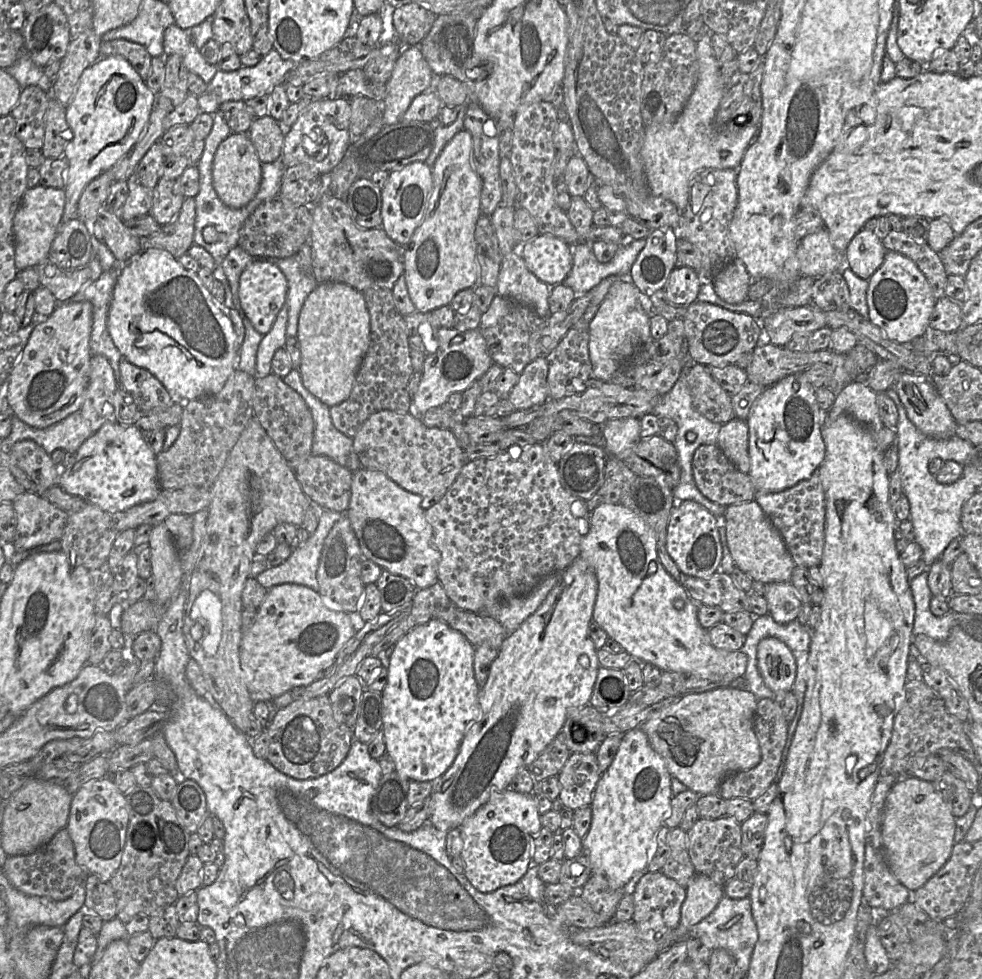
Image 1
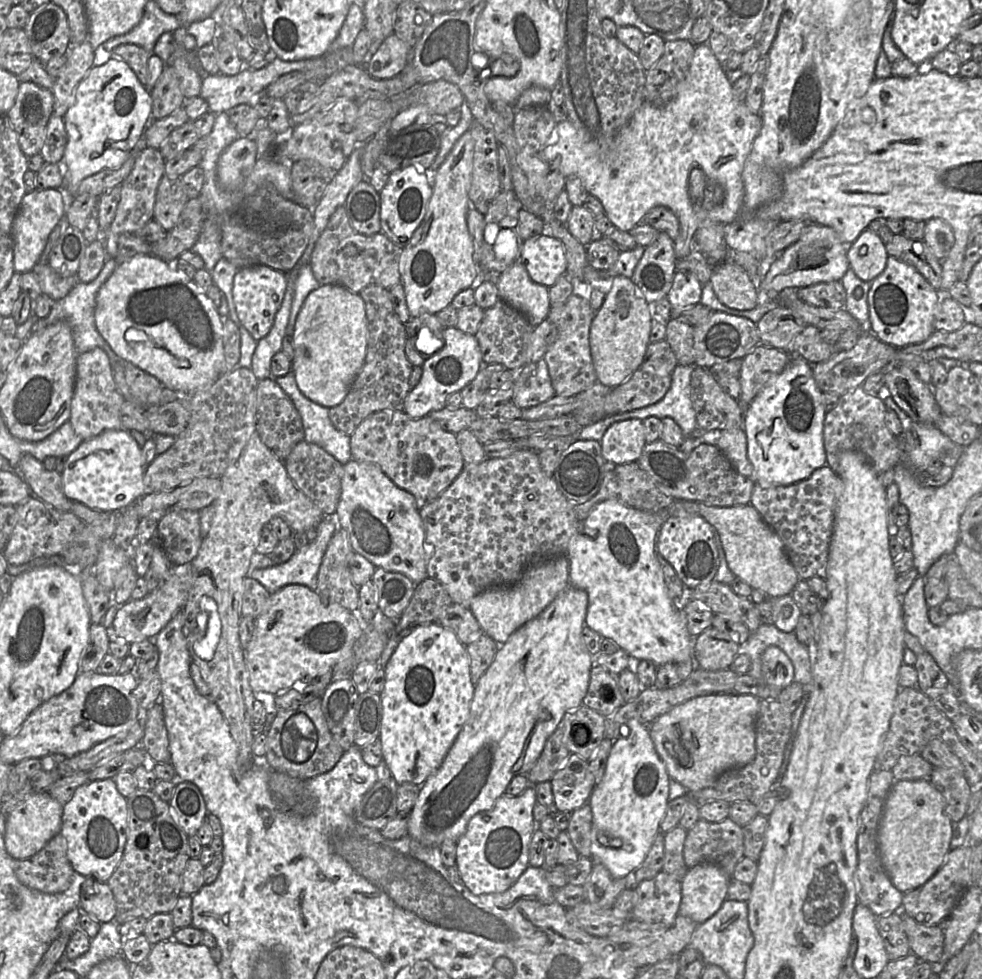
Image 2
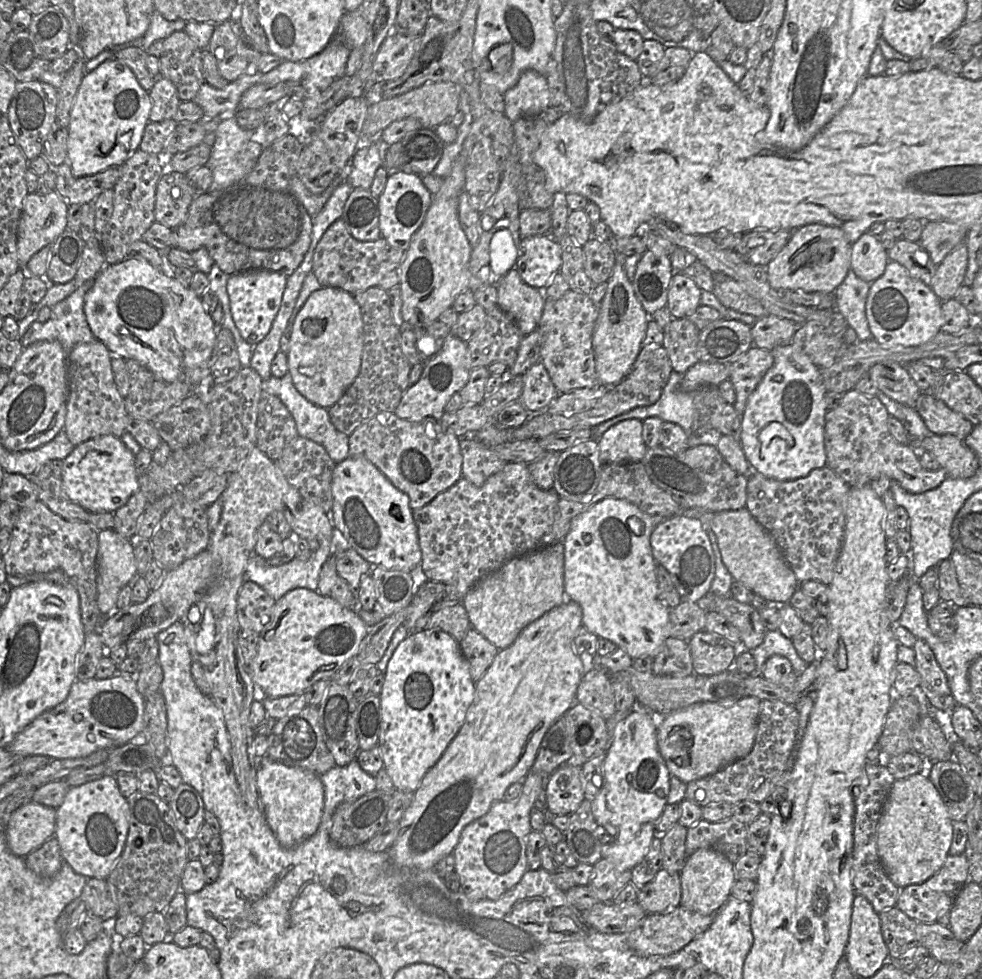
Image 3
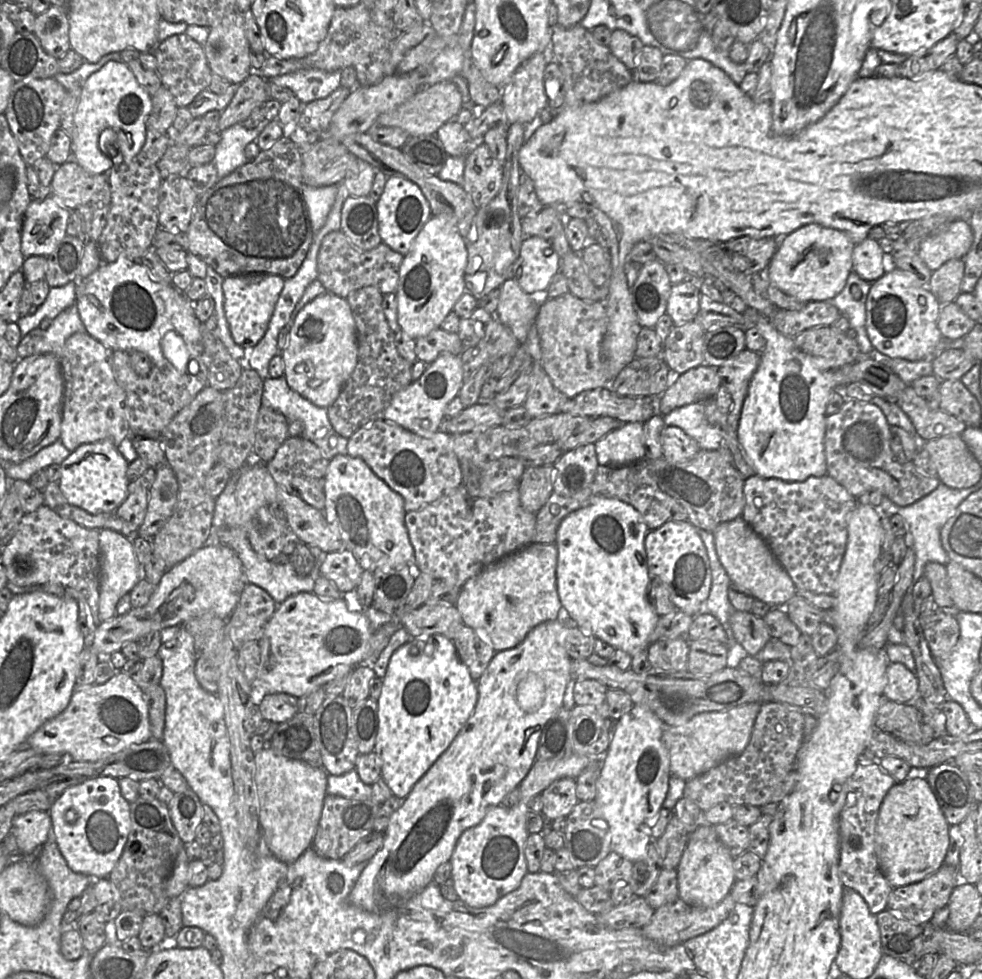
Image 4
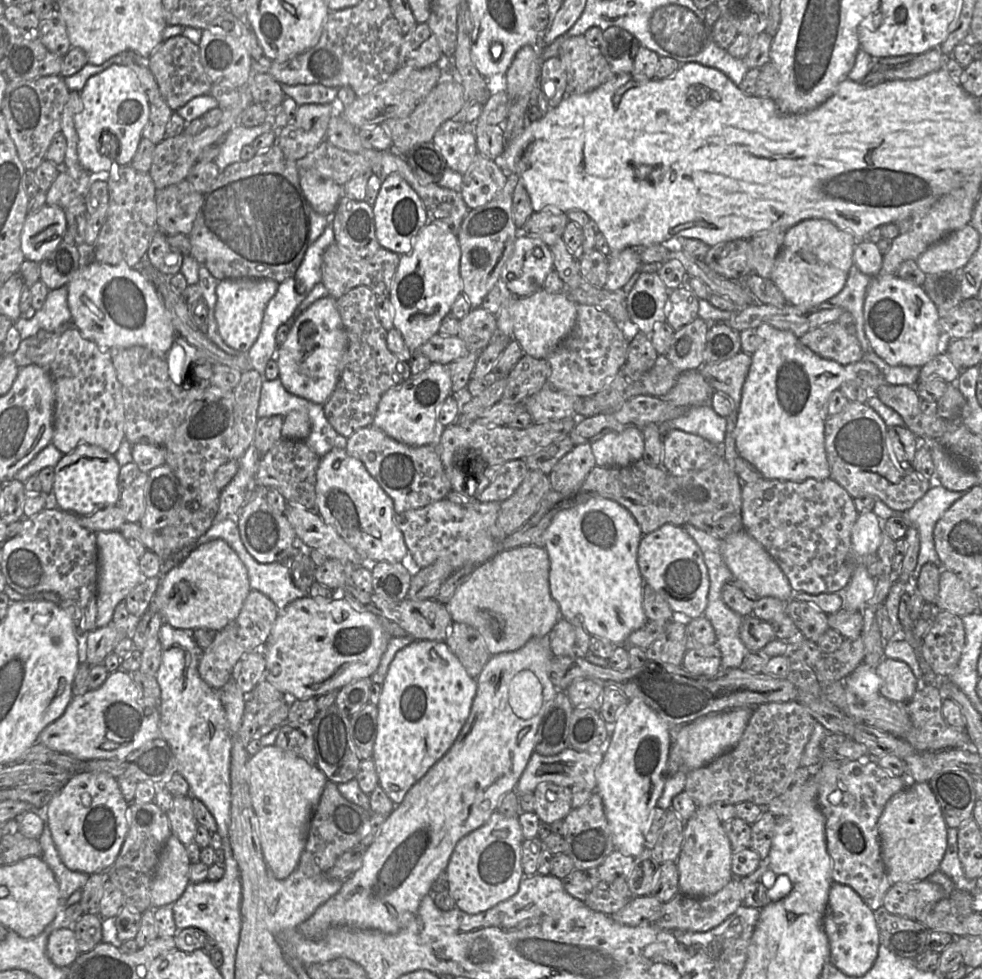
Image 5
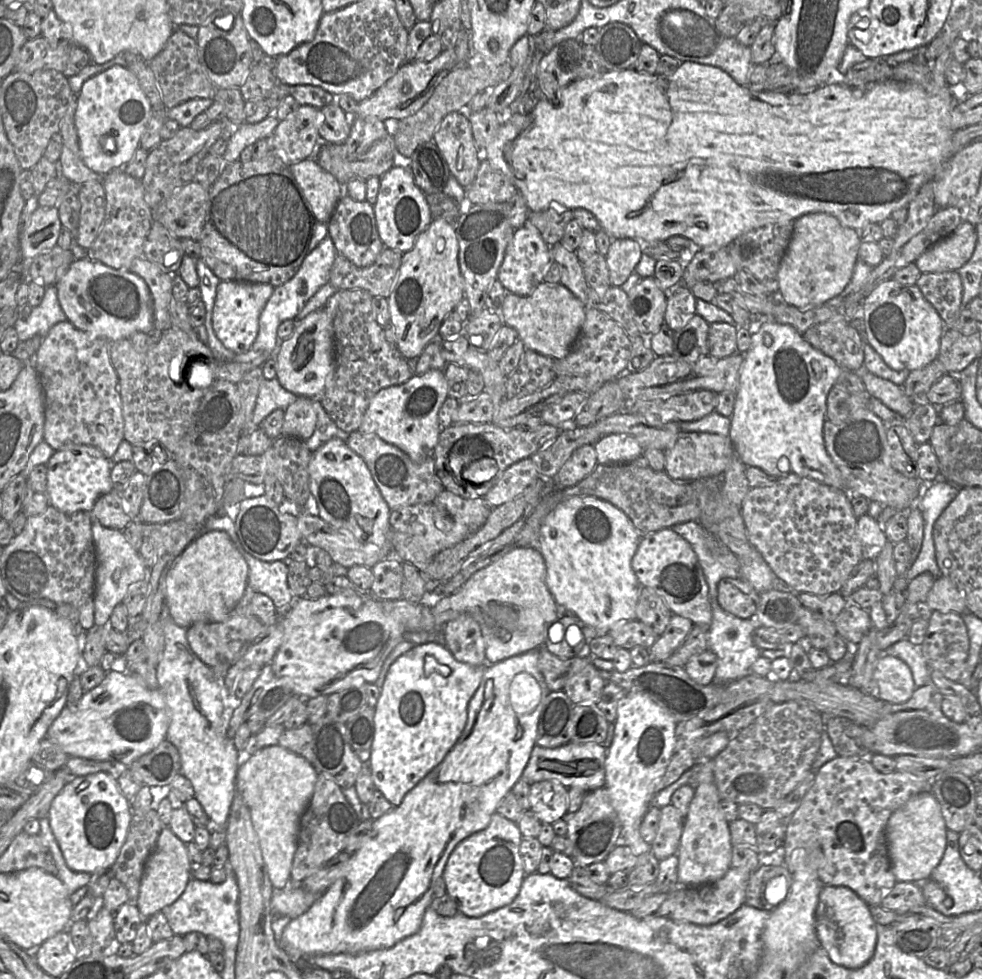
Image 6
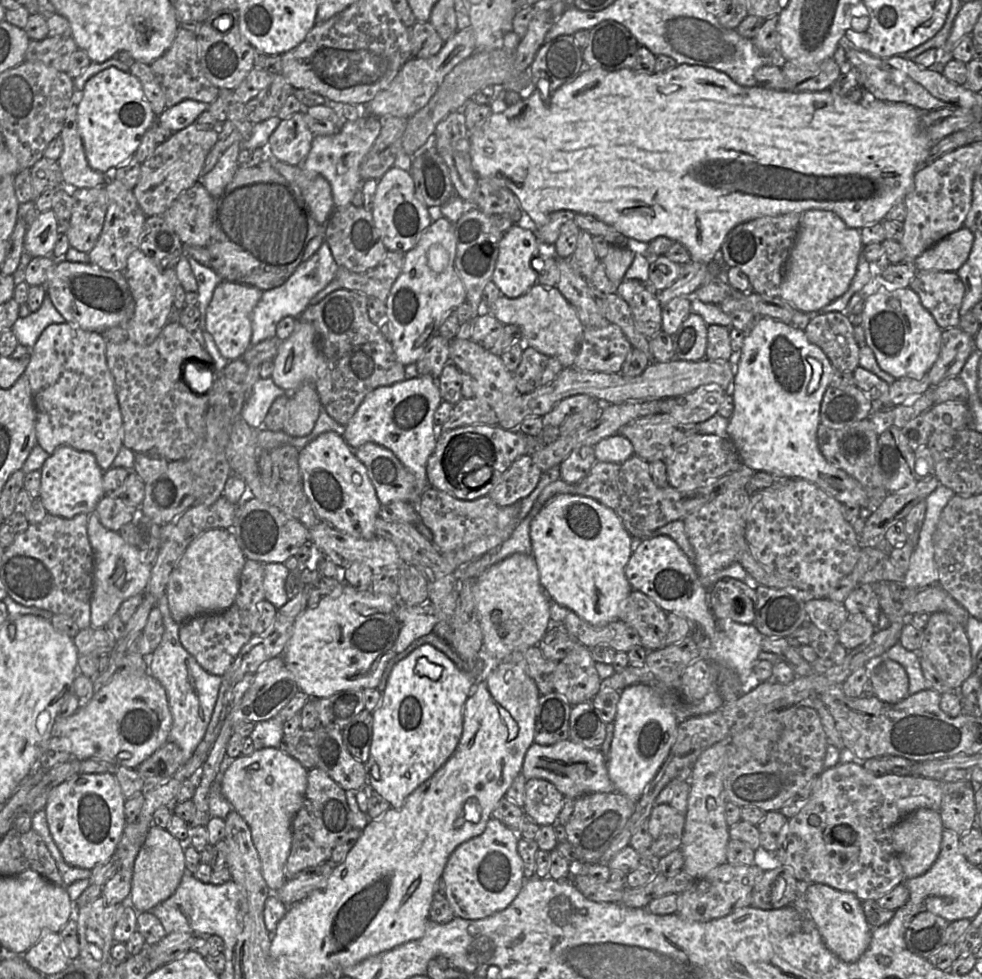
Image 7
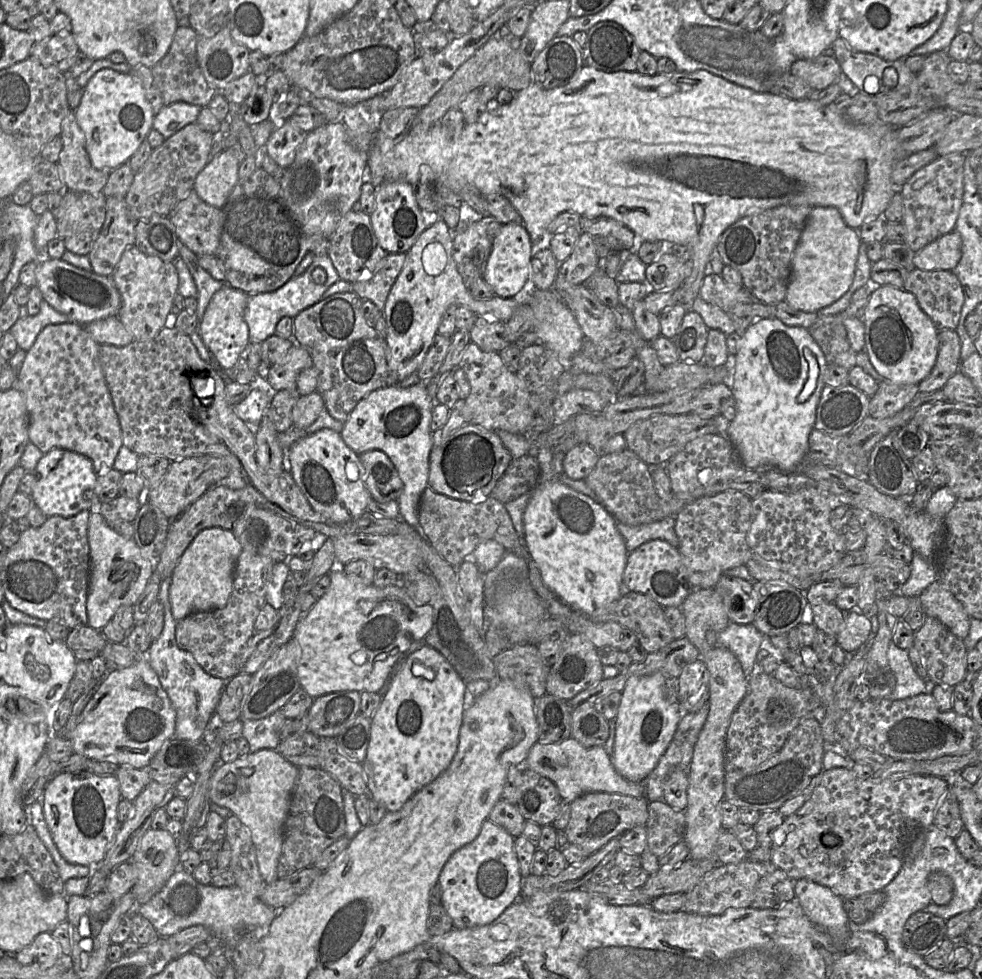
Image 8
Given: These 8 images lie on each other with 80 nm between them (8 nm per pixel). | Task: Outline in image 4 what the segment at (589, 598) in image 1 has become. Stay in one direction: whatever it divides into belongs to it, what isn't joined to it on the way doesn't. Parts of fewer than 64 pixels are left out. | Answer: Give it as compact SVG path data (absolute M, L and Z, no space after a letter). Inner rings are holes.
M558 619L543 622L535 626L516 647L495 653L482 676L477 680L478 700L470 718L459 731L449 748L415 784L410 794L406 797L404 804L392 815L385 831L382 848L366 863L349 894L348 899L351 904L369 912L380 912L421 891L433 881L437 868L442 863L448 862L451 859L461 834L465 830L478 825L484 819L488 807L500 805L506 794L520 785L536 761L536 753L542 729L548 720L563 707L564 694L568 683L571 681L572 659L567 654L565 648L558 642L558 636L567 625L574 624L567 623L567 621L559 621Z

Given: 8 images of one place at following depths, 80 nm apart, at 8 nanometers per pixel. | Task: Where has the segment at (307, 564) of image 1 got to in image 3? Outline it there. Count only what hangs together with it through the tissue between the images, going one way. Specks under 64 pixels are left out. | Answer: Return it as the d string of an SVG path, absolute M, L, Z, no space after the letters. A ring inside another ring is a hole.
M333 527L333 537L328 541L321 541L319 549L312 552L310 558L306 561L294 558L286 564L271 566L267 563L268 559L263 559L254 553L247 564L246 579L258 584L263 588L275 601L282 598L289 591L296 588L307 588L317 591L320 572L327 559L341 549L343 544L342 536L339 531Z

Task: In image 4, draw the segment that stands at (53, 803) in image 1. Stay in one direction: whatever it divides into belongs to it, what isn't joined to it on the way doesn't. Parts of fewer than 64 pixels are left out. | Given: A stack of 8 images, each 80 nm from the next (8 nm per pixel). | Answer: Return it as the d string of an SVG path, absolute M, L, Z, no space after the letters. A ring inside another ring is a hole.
M31 810L16 815L12 821L11 834L16 839L18 850L23 856L33 856L47 841L52 829L48 811Z

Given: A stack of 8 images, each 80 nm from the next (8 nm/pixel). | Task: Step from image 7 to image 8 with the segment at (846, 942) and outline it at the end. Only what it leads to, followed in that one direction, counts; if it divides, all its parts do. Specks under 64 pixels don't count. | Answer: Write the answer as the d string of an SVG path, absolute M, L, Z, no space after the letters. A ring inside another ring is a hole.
M807 879L794 881L795 899L802 906L806 916L824 929L837 944L843 944L850 932L844 898L813 881Z

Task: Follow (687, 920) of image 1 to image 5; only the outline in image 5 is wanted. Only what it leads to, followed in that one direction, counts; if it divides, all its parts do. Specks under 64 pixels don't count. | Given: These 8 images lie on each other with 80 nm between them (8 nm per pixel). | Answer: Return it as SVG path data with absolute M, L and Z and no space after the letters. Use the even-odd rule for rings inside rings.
M698 806L693 816L685 822L683 842L676 861L679 893L693 898L708 897L724 888L734 877L731 871L732 848L722 824L711 806Z

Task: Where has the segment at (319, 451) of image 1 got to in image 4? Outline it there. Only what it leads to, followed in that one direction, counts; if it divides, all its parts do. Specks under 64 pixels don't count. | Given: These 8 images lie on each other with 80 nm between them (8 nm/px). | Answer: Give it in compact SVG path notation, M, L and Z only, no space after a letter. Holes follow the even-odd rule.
M267 378L264 380L261 404L271 408L286 417L289 421L300 420L304 424L304 431L301 437L315 444L327 460L333 459L336 455L348 454L348 439L339 435L332 427L327 414L327 408L317 407L297 392L293 391L287 384L286 378Z

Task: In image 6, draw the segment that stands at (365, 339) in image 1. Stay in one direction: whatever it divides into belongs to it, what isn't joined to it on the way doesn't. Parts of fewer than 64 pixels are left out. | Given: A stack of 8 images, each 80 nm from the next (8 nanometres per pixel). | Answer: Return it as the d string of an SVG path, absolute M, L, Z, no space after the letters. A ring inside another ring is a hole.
M324 308L313 311L296 322L293 333L280 341L276 362L277 379L283 388L298 396L320 401L326 379L334 368L334 331L332 321Z

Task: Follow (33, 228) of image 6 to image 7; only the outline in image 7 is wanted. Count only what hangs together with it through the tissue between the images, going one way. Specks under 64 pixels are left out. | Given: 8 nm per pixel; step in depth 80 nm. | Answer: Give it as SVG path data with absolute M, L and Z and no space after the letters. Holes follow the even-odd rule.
M53 210L38 213L24 235L24 251L32 257L51 256L58 233Z

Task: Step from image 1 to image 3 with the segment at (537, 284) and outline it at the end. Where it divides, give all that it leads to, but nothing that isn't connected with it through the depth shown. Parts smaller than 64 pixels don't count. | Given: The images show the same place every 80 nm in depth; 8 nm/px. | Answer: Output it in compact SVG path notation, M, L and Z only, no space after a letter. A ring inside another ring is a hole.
M514 267L496 286L497 306L515 320L522 335L536 330L546 301L543 291L527 285Z

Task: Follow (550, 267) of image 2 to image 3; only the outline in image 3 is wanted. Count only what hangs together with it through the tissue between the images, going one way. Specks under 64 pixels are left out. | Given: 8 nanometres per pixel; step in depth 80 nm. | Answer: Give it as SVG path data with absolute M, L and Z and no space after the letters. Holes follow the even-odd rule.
M549 233L522 237L514 268L527 285L543 291L561 264L561 246Z

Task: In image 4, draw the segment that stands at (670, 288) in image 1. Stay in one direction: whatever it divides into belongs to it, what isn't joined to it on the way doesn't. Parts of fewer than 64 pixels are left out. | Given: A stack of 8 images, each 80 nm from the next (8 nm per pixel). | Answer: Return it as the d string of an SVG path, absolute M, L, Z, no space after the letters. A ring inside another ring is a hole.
M688 281L672 285L667 303L667 314L674 325L694 321L700 314L701 292Z

